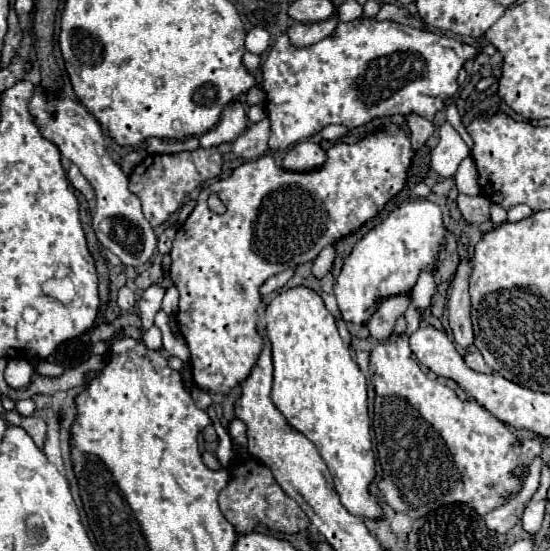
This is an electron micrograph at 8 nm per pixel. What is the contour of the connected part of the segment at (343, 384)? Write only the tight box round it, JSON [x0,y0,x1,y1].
[265,286,383,518]

